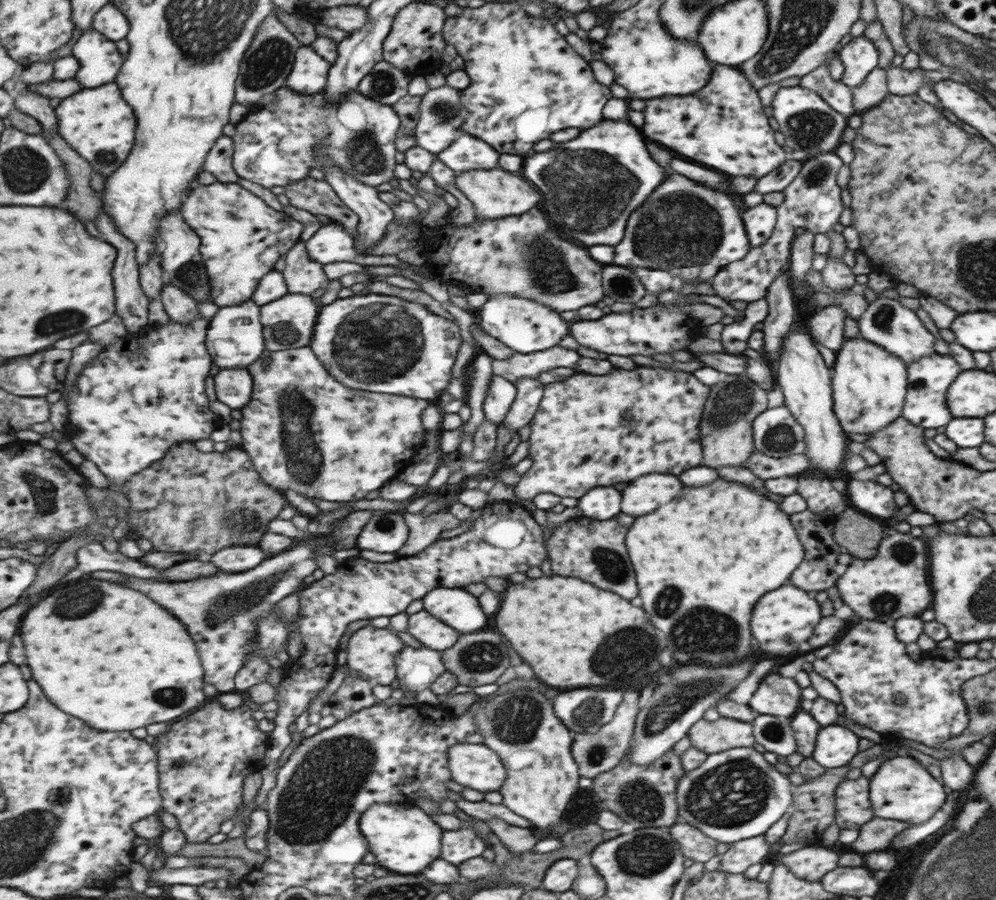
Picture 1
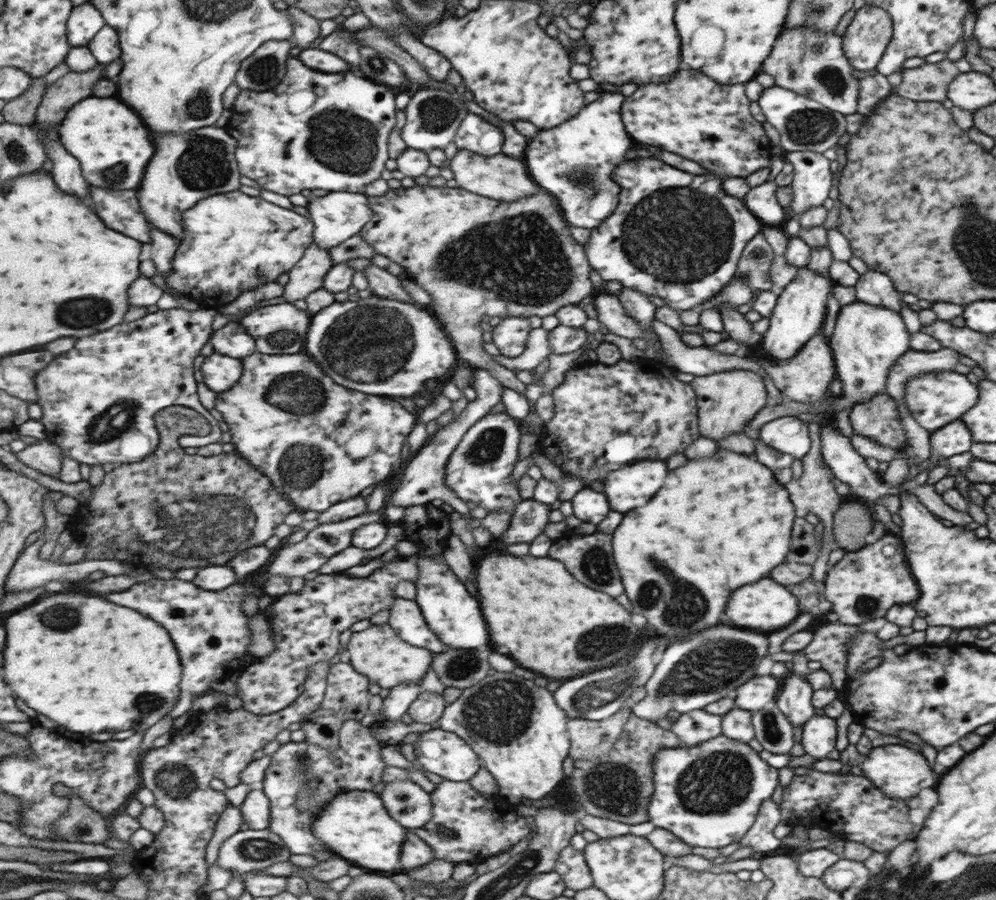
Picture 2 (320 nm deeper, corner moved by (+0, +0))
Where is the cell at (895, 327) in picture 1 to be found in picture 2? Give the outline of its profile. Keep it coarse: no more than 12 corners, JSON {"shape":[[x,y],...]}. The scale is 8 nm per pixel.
{"shape":[[865,271],[856,300],[899,313],[902,293],[888,275]]}

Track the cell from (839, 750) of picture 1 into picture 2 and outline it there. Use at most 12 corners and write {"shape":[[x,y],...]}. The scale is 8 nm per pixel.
{"shape":[[813,715],[801,725],[805,754],[821,760],[837,740],[835,722]]}

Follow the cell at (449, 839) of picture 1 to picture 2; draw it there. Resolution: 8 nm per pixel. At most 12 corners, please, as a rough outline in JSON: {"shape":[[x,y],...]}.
{"shape":[[443,780],[413,832],[434,858],[479,863],[529,835],[513,804]]}

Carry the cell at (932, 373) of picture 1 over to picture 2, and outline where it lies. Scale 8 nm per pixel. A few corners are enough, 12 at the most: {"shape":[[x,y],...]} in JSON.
{"shape":[[950,348],[908,350],[891,366],[884,393],[904,404],[904,384],[928,372],[953,371]]}

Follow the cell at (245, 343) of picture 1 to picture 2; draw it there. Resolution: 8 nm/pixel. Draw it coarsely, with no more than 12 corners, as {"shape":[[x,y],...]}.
{"shape":[[239,322],[213,332],[214,351],[245,359],[258,342]]}

